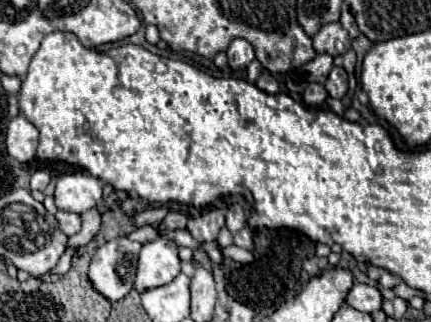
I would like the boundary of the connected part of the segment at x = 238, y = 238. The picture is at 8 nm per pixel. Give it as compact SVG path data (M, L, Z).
M246 226L240 232L236 232L234 234L234 244L240 246L240 248L246 248L246 250L252 250L252 230Z

